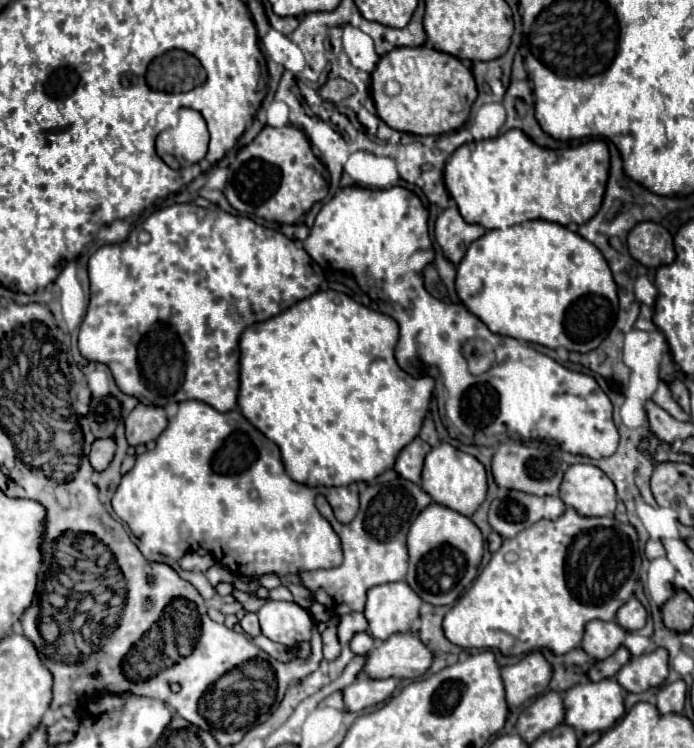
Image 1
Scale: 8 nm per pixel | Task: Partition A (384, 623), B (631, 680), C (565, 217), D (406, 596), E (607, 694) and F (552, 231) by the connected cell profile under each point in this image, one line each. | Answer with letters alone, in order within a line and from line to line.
A D
B
C
E
F

